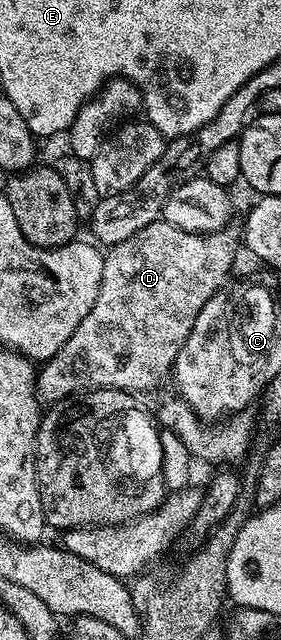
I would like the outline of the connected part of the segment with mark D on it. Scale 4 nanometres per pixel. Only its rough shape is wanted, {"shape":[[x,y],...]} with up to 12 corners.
{"shape":[[157,221],[39,368],[56,405],[169,378],[241,232]]}

